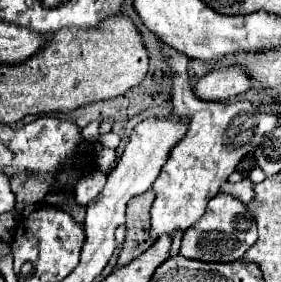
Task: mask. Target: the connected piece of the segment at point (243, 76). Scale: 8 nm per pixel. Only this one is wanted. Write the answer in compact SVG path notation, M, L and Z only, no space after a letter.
M230 65L230 67L212 69L204 77L200 77L194 87L194 93L202 101L218 101L246 93L252 87L254 87L252 77L242 67Z

